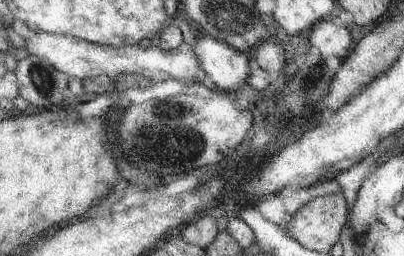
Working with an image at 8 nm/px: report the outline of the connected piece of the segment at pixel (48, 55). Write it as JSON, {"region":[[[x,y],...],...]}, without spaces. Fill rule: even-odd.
{"region":[[[35,32],[24,41],[22,49],[27,51],[27,55],[34,55],[36,59],[49,63],[50,67],[54,67],[55,71],[66,75],[68,79],[82,80],[98,76],[112,78],[119,74],[133,74],[146,77],[153,83],[168,79],[184,79],[194,83],[200,82],[203,77],[190,46],[184,42],[176,50],[160,51],[153,42],[148,47],[140,47],[138,44],[112,49],[112,47],[100,47],[68,35],[45,32]]]}

